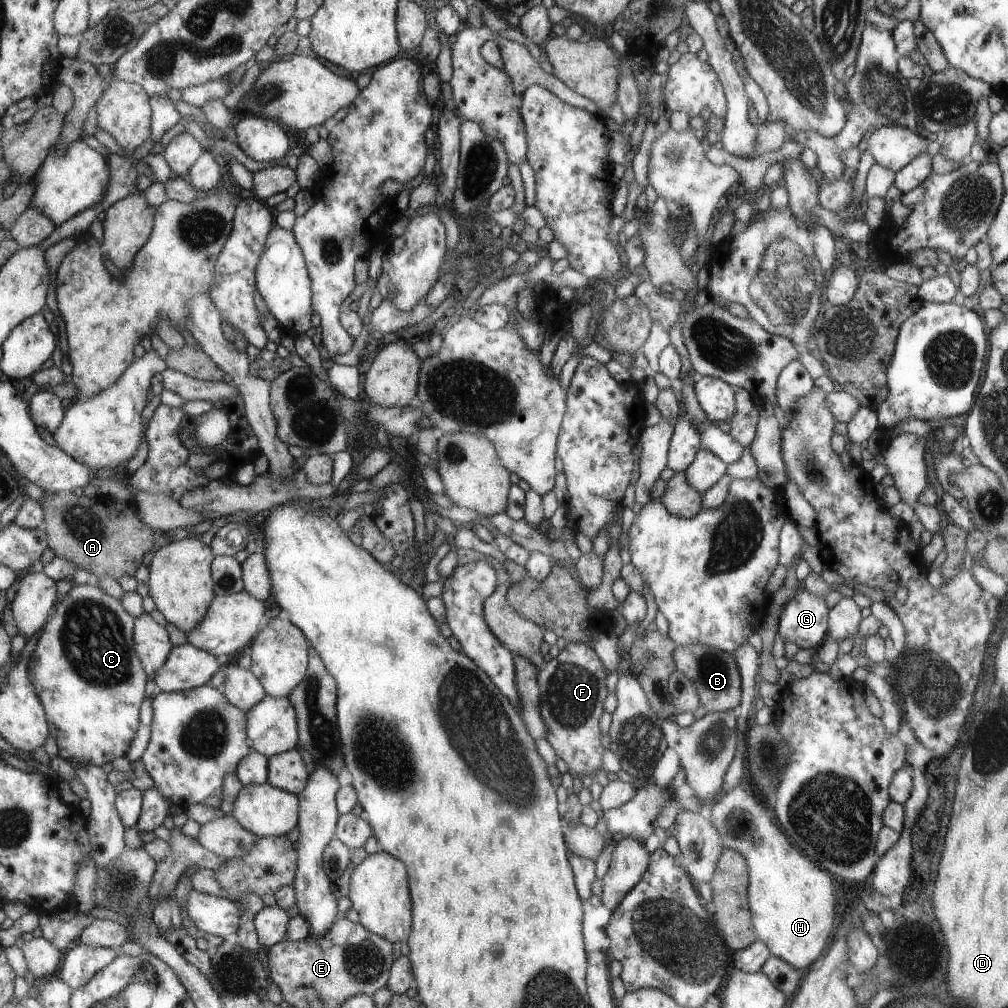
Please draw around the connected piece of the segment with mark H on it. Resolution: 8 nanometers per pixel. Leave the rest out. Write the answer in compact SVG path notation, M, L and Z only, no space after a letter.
M746 772L736 786L713 802L710 812L706 812L705 816L709 824L717 830L722 848L738 851L746 859L746 868L749 872L749 910L753 916L757 940L767 946L770 956L781 958L795 969L807 968L821 952L824 952L827 938L833 930L833 918L835 918L833 880L829 872L822 870L821 867L817 868L802 853L799 854L797 848L791 846L791 842L773 822L773 812L755 800L745 782L747 782Z

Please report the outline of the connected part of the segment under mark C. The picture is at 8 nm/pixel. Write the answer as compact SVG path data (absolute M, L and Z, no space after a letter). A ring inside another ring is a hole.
M93 580L73 584L69 592L59 598L55 615L47 622L32 654L30 676L46 708L51 735L58 743L60 756L75 766L85 762L103 766L126 755L139 730L149 680L135 648L134 627L135 618L127 612L123 602L107 594Z

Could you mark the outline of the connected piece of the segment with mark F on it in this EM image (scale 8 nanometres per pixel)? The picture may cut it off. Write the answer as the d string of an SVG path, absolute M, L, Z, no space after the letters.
M581 642L567 643L563 650L555 658L549 660L543 670L539 670L538 688L541 692L541 714L543 723L546 724L548 733L544 738L547 740L557 758L561 759L569 768L568 773L571 776L589 774L593 778L593 770L601 769L601 732L599 732L599 716L603 714L603 698L607 696L605 688L605 667L598 655Z

